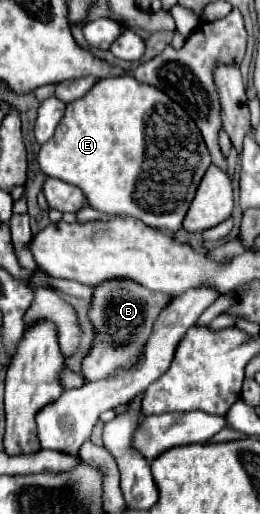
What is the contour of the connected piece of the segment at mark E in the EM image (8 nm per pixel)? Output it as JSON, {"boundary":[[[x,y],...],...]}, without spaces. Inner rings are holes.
{"boundary":[[[128,74],[106,76],[94,84],[94,88],[70,102],[66,114],[56,128],[50,142],[42,144],[38,154],[38,164],[46,176],[70,182],[88,198],[88,204],[110,216],[132,216],[142,220],[146,226],[158,228],[162,232],[176,232],[194,200],[198,184],[210,166],[210,154],[202,140],[196,122],[190,118],[188,126],[186,110],[172,102],[162,90],[142,84]]]}

